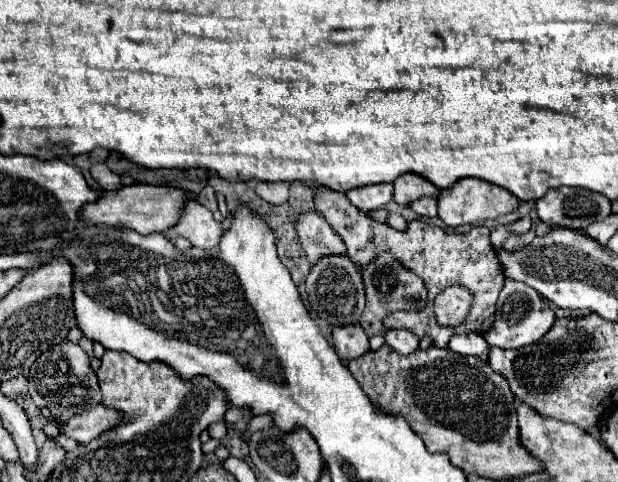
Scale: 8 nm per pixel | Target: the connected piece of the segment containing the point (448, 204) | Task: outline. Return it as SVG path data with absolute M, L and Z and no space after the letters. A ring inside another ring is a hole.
M462 178L454 186L440 190L438 194L438 218L448 226L496 220L498 216L508 214L516 208L518 208L518 198L514 198L508 190L488 184L484 180L478 180L478 178Z

